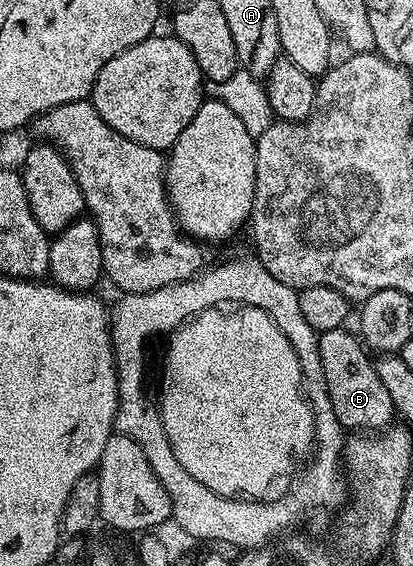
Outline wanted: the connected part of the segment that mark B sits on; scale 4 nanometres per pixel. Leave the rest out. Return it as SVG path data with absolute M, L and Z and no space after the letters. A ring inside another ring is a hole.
M348 328L326 330L320 334L318 352L322 352L322 372L326 375L326 392L330 392L332 411L341 426L352 432L379 432L393 425L397 412L390 400L390 392L386 392L382 380L378 380L375 361L370 357L363 341L353 331L352 334Z

